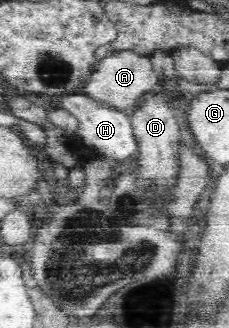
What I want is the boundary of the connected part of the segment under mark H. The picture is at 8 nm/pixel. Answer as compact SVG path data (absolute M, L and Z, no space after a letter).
M85 92L65 96L60 100L60 107L68 110L78 120L78 127L74 132L78 144L84 145L95 153L111 157L117 164L126 166L131 161L137 151L137 143L133 137L129 112L123 114L121 110L109 108L109 105L105 106L97 102L93 96Z

